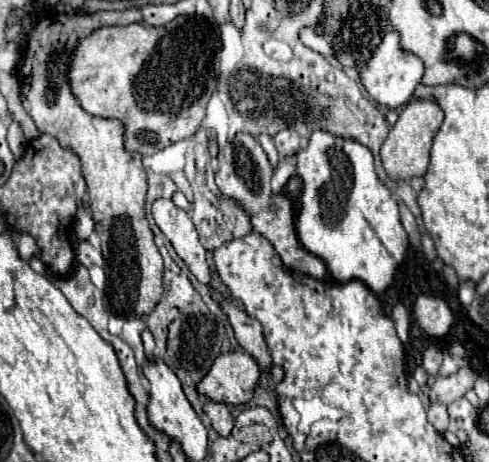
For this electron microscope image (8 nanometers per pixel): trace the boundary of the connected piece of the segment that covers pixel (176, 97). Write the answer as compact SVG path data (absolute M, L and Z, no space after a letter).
M178 16L166 26L150 28L144 24L104 26L80 38L68 60L68 86L80 106L100 118L114 118L124 124L124 148L152 156L166 146L194 136L206 116L206 104L216 88L220 72L220 38L214 20L198 16Z

